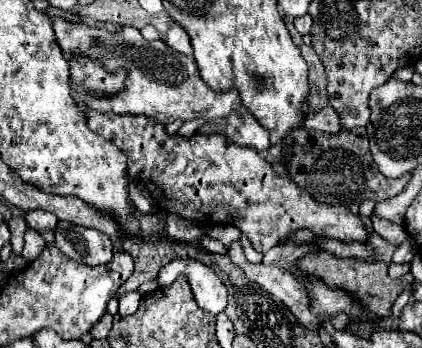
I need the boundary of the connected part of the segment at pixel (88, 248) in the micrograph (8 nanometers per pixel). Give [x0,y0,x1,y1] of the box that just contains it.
[53,220,113,266]

